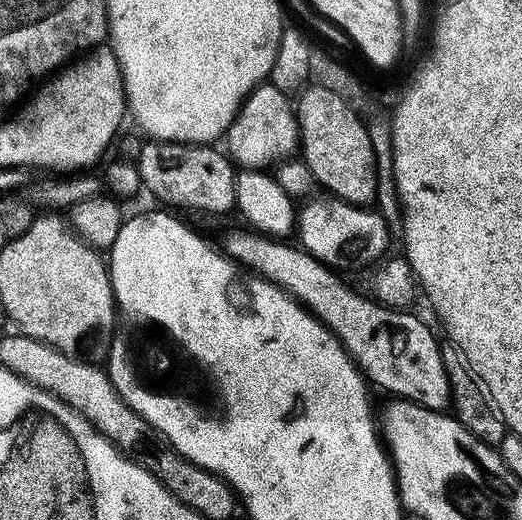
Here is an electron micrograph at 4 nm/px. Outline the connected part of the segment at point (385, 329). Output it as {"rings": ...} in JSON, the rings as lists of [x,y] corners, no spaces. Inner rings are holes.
{"rings":[[[253,229],[245,230],[227,233],[224,254],[239,268],[282,287],[298,300],[342,342],[342,348],[373,386],[375,383],[391,391],[391,396],[408,399],[439,413],[451,406],[450,382],[442,364],[442,349],[424,320],[409,315],[409,310],[385,307],[369,294],[362,292],[361,295],[338,276],[341,274],[337,270],[327,267],[301,246],[289,247],[286,241]]]}

